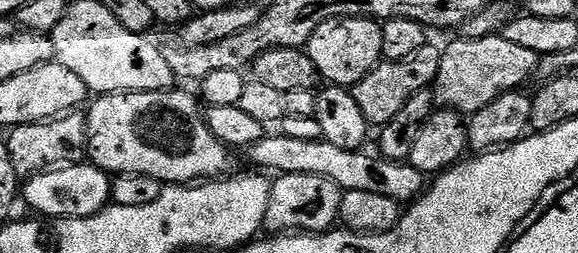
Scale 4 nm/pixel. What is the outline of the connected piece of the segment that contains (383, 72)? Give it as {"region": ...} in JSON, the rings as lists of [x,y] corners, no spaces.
{"region":[[[428,41],[413,57],[401,61],[380,61],[367,76],[353,87],[353,94],[361,113],[365,113],[365,121],[375,129],[381,129],[398,111],[409,102],[416,93],[428,90],[434,84],[437,73],[441,69],[443,47]]]}

